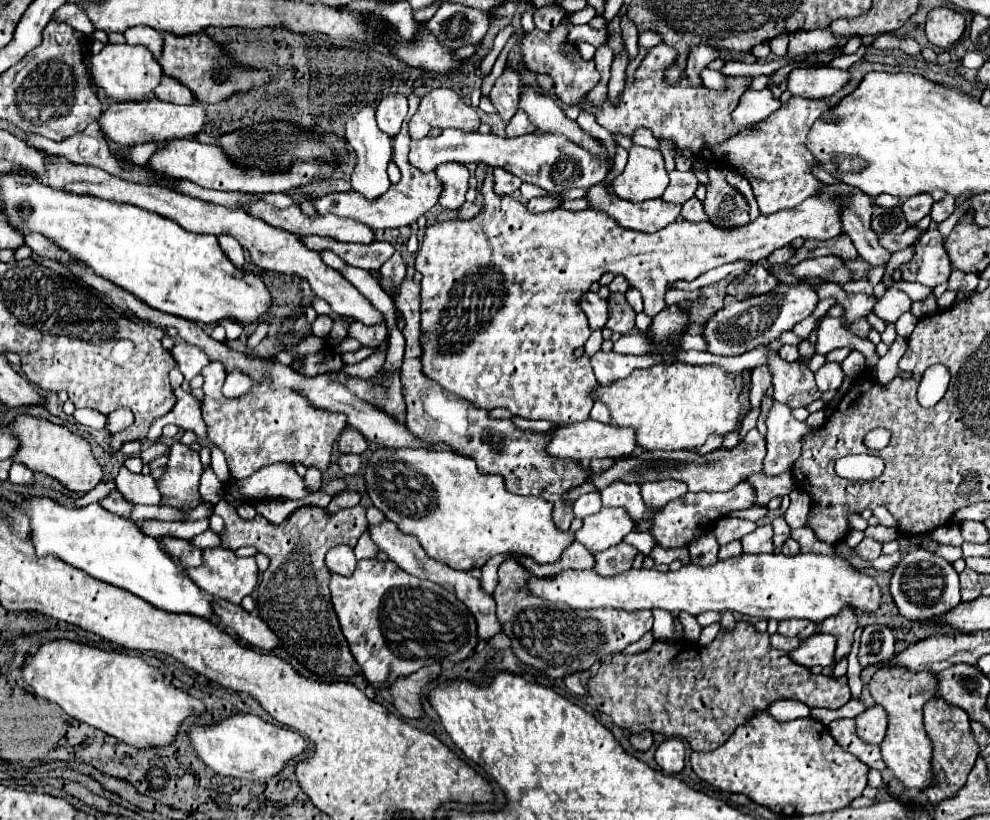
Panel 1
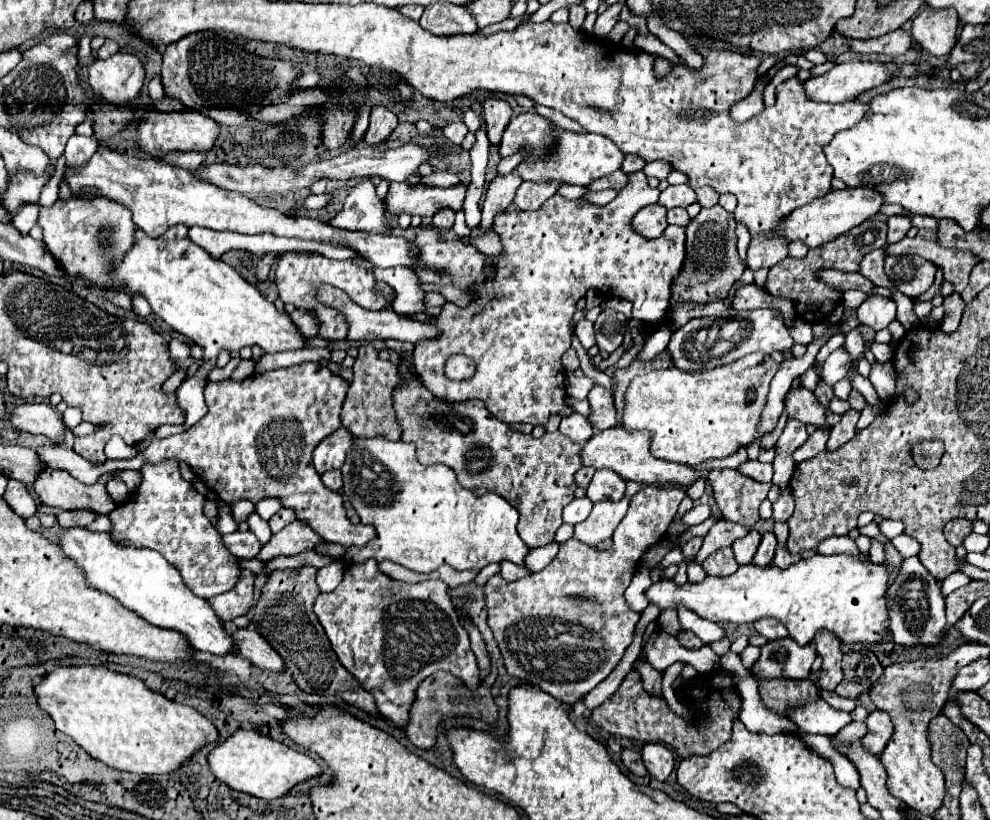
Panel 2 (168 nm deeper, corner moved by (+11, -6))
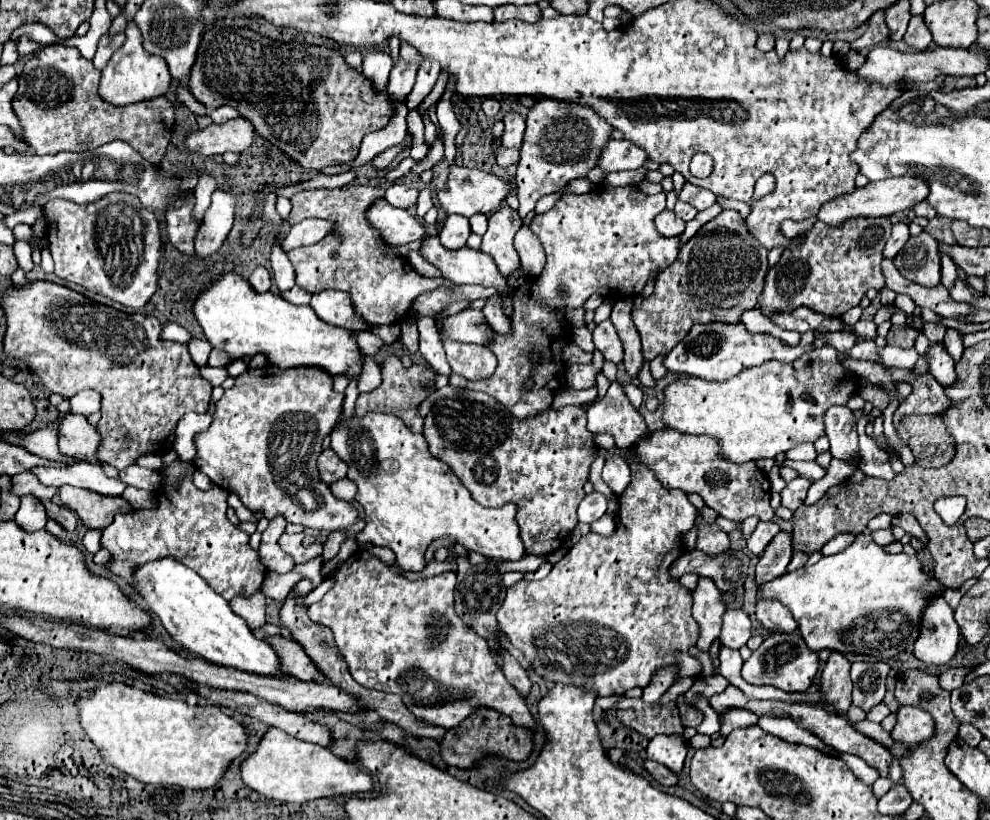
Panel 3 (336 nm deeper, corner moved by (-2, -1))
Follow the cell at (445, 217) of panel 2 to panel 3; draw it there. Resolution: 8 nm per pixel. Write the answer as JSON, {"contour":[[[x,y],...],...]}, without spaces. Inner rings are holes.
{"contour":[[[448,215],[438,237],[446,249],[460,249],[466,245],[468,235],[470,235],[468,219],[464,215]]]}

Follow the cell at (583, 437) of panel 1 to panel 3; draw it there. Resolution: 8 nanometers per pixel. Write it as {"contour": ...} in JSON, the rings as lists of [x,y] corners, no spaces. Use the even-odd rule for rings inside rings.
{"contour":[[[660,429],[648,435],[642,435],[628,451],[600,449],[604,459],[612,455],[620,455],[624,459],[634,459],[648,469],[654,471],[656,479],[666,489],[682,489],[684,493],[700,493],[710,509],[718,515],[744,521],[750,515],[758,515],[760,521],[770,521],[774,517],[774,509],[770,507],[770,481],[764,471],[750,463],[726,463],[726,459],[718,459],[718,443],[710,437],[678,433],[674,429]]]}

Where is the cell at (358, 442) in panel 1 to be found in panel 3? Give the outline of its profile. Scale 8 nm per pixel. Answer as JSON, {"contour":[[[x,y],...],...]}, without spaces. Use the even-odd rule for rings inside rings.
{"contour":[[[324,449],[318,457],[318,471],[320,471],[320,477],[330,485],[330,483],[346,477],[348,467],[332,449]]]}

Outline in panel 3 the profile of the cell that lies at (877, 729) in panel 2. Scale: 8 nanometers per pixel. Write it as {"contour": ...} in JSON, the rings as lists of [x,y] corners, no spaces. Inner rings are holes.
{"contour":[[[900,707],[890,737],[906,747],[914,747],[922,739],[928,739],[932,733],[934,733],[934,721],[926,711],[918,707]]]}

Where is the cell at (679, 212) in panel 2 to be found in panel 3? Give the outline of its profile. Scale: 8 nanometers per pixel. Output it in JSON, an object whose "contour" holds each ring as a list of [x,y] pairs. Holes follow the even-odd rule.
{"contour":[[[678,201],[676,203],[676,207],[674,207],[674,213],[676,213],[676,217],[680,217],[682,221],[690,221],[690,219],[694,219],[696,217],[696,209],[694,207],[690,207],[688,203],[684,203],[684,201]]]}

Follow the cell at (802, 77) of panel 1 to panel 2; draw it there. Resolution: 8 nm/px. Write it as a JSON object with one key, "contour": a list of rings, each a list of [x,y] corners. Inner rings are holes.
{"contour":[[[851,60],[837,64],[823,76],[809,78],[805,92],[817,102],[845,102],[889,82],[893,76],[895,74],[891,74],[883,62]]]}

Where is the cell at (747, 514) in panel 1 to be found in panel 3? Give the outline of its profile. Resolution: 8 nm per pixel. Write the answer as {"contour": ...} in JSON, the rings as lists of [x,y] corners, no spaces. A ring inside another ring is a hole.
{"contour":[[[604,515],[604,517],[600,517],[598,521],[594,521],[594,523],[590,525],[590,529],[592,529],[594,533],[602,535],[602,537],[610,537],[610,535],[614,535],[614,531],[616,531],[616,521],[614,521],[610,515]]]}

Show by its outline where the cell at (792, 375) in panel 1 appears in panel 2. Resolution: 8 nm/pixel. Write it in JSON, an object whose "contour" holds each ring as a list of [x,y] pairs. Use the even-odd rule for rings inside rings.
{"contour":[[[807,388],[789,390],[785,396],[785,406],[789,412],[789,418],[797,418],[803,424],[813,424],[819,430],[831,430],[831,426],[825,420],[827,408],[819,404],[815,394]]]}

